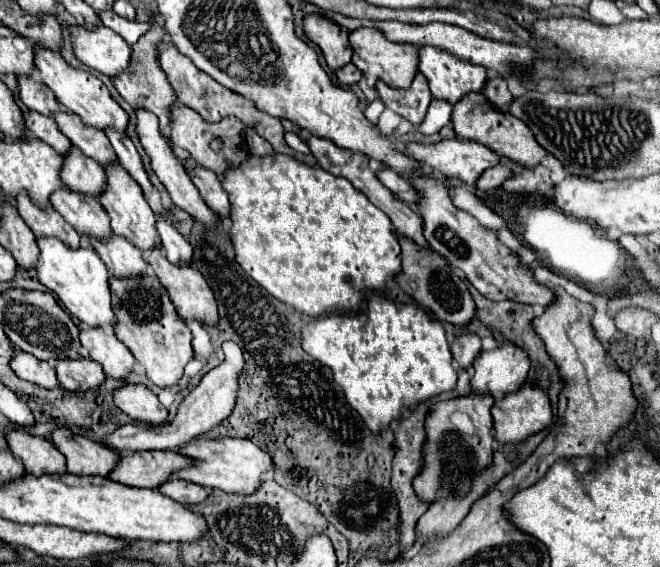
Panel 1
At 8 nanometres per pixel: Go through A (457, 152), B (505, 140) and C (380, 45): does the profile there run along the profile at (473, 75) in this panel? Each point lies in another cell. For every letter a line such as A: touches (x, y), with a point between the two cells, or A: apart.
A: apart
B: touches (466, 94)
C: touches (417, 59)

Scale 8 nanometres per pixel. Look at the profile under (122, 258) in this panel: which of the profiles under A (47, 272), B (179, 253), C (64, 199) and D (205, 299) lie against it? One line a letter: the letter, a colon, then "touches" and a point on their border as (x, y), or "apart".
A: touches (100, 259)
B: apart
C: touches (102, 240)
D: touches (147, 262)

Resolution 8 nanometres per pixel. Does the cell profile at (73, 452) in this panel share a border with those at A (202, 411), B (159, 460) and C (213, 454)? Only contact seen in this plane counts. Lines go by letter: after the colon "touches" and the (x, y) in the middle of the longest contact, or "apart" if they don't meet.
A: touches (112, 447)
B: touches (115, 467)
C: apart

